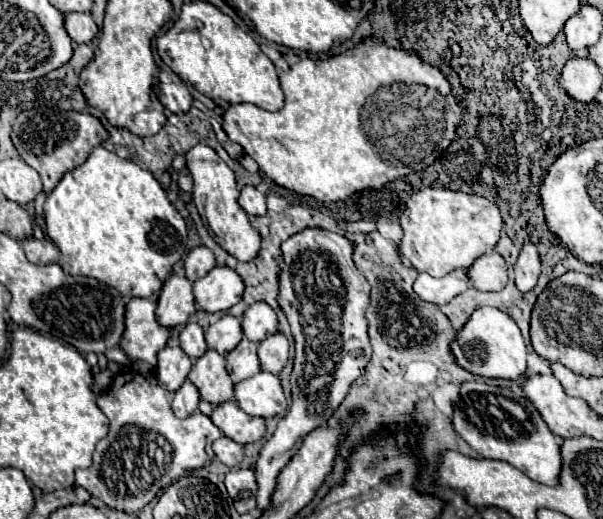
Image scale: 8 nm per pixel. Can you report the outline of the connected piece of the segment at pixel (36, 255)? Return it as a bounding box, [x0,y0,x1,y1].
[22,237,60,265]

